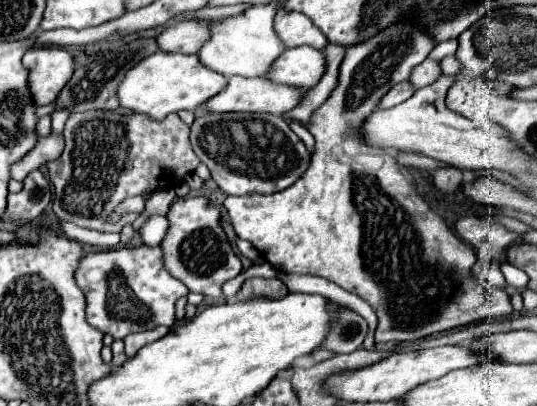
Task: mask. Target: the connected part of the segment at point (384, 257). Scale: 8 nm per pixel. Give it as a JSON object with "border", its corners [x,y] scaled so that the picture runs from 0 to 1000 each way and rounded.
{"border":[[[764,39],[745,49],[745,59],[730,59],[730,69],[715,69],[715,79],[704,79],[693,99],[644,118],[633,163],[633,202],[618,236],[585,276],[574,310],[588,340],[588,369],[566,433],[540,463],[503,483],[480,483],[473,473],[462,483],[421,483],[417,493],[417,512],[425,517],[443,586],[469,596],[480,626],[518,660],[518,670],[600,680],[682,739],[704,773],[704,808],[696,818],[700,842],[778,837],[912,778],[939,783],[953,773],[942,714],[901,709],[901,700],[879,680],[875,665],[886,645],[883,616],[849,586],[831,547],[801,517],[764,438],[745,424],[730,374],[682,355],[670,330],[670,310],[704,266],[723,217],[760,197],[767,172],[790,153],[808,113],[812,99],[804,99],[804,89],[775,59],[775,44]]]}

